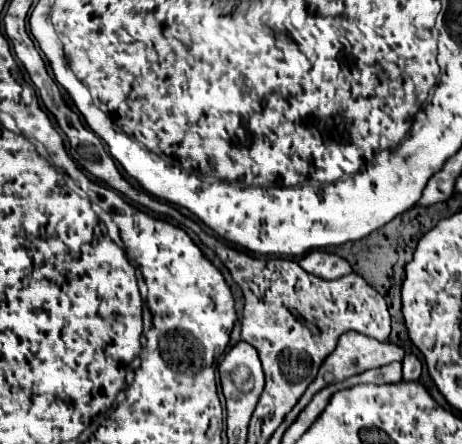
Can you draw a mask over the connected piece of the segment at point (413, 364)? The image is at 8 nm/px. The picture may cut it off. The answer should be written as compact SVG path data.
M406 354L404 360L402 360L402 366L404 366L404 380L418 380L420 378L420 372L422 372L422 364L420 364L420 358L416 354Z

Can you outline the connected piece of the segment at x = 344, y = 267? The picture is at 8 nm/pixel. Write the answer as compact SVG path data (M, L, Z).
M322 250L310 252L304 258L300 258L300 266L306 272L326 278L326 280L334 280L334 278L340 278L340 276L352 272L350 264L344 258L330 254L330 252L322 252Z

